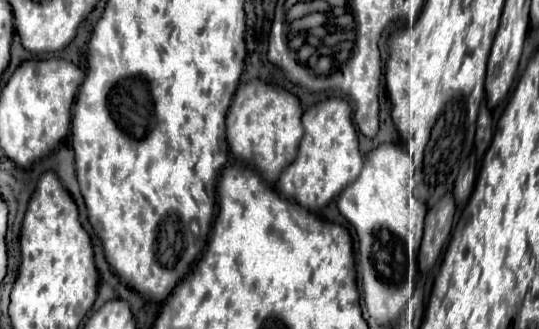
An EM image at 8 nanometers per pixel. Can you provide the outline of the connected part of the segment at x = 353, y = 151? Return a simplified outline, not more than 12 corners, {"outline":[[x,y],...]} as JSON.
{"outline":[[351,108],[303,114],[277,192],[317,214],[361,172]]}

